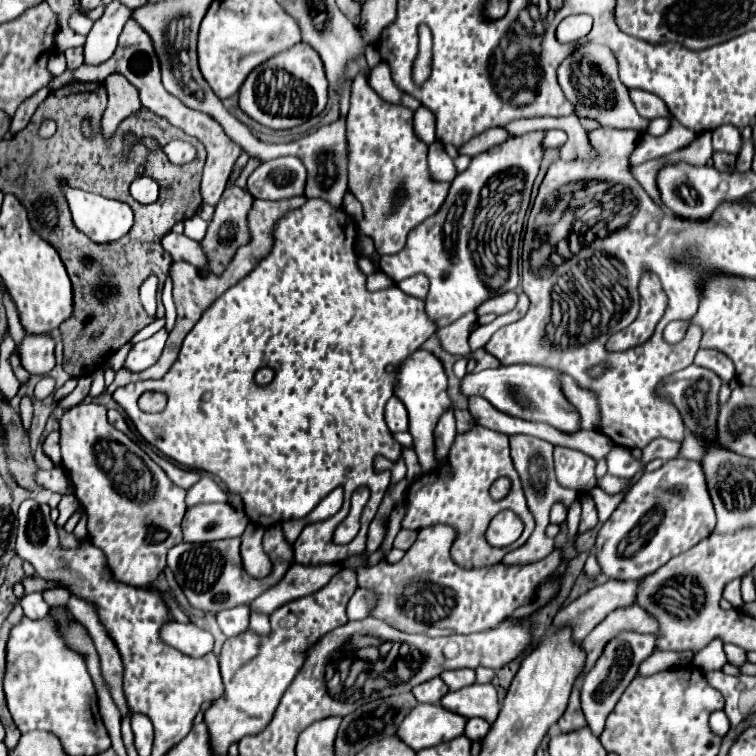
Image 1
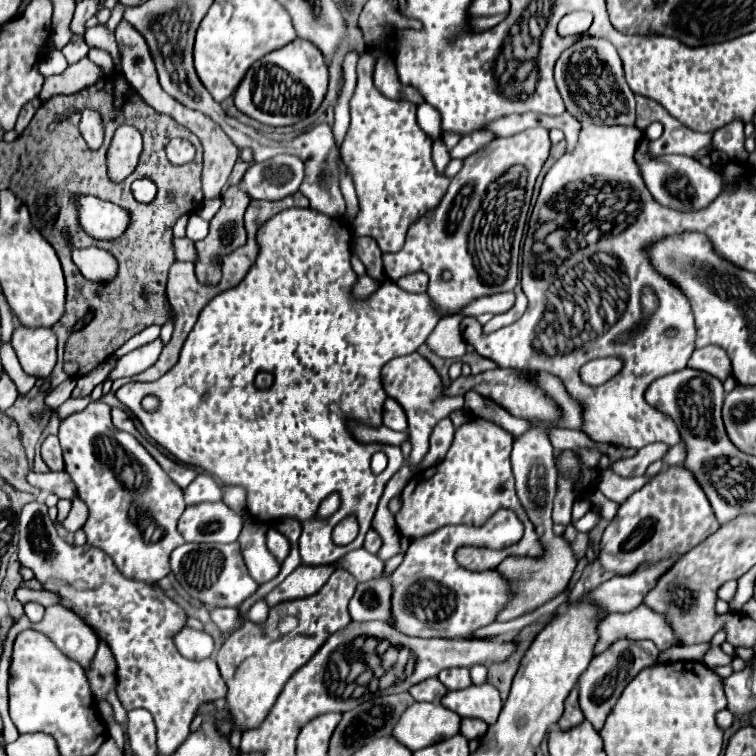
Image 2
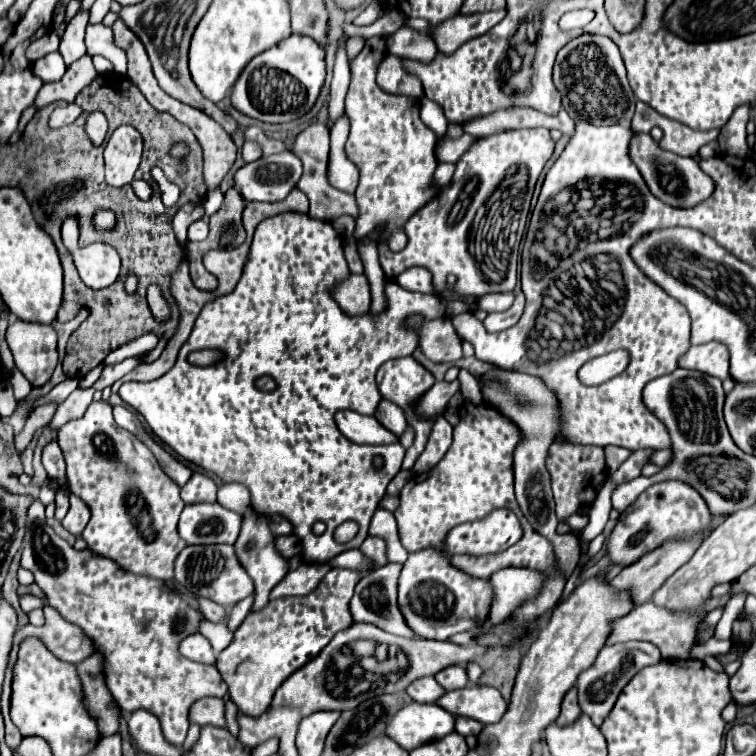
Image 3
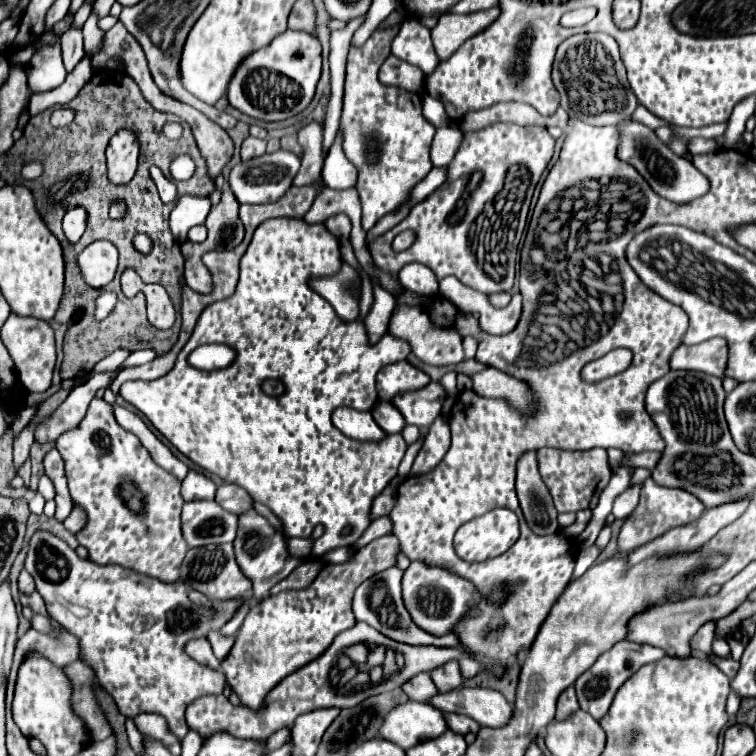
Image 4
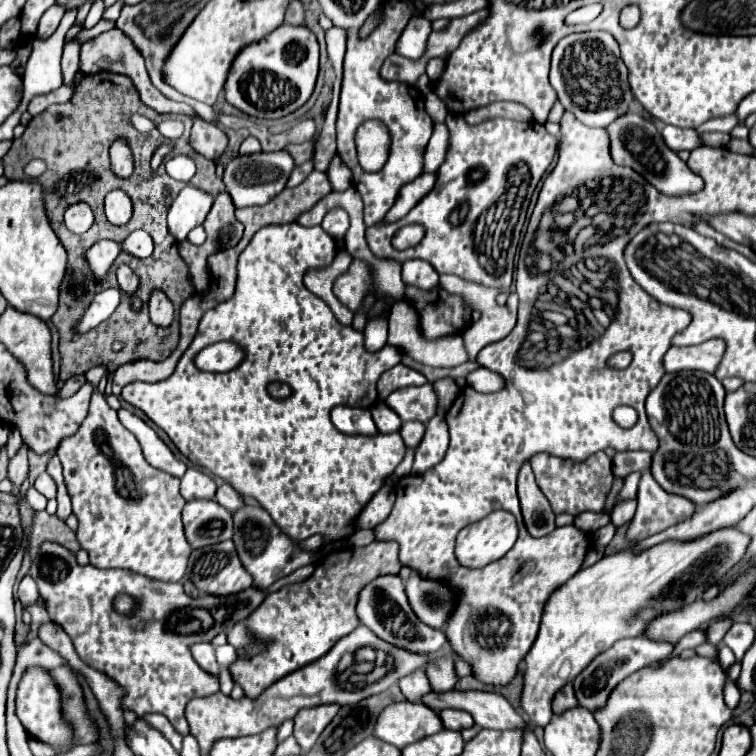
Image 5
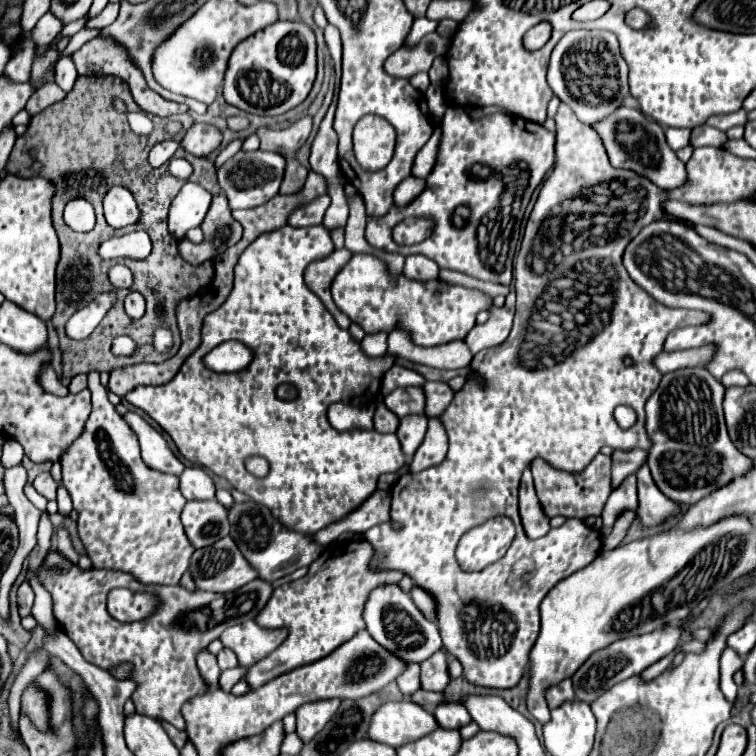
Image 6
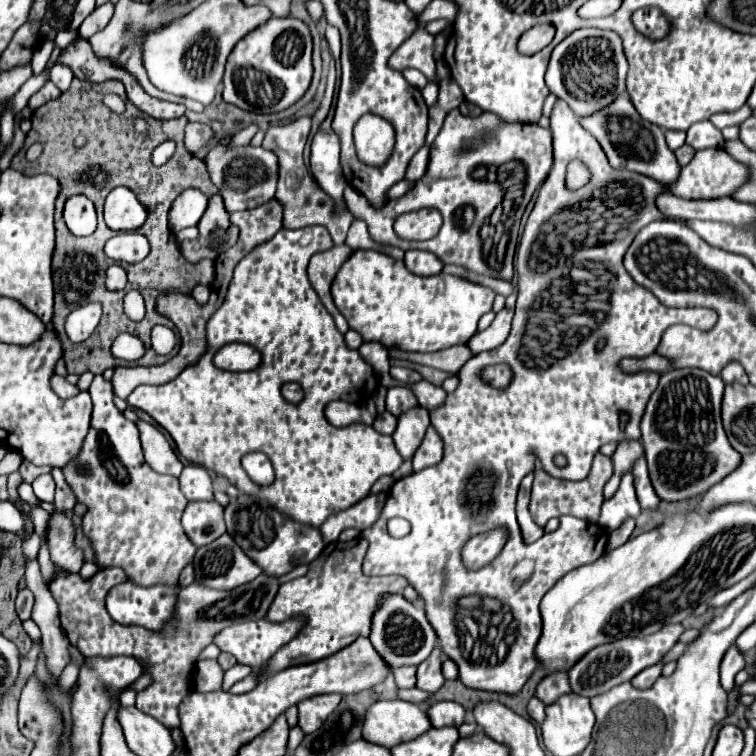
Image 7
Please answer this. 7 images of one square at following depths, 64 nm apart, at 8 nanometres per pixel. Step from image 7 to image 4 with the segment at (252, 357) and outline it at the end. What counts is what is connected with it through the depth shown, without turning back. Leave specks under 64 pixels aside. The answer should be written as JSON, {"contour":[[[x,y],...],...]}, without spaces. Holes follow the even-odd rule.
{"contour":[[[212,344],[212,346],[200,346],[190,356],[188,362],[200,370],[216,370],[226,368],[232,362],[232,350],[224,344]]]}

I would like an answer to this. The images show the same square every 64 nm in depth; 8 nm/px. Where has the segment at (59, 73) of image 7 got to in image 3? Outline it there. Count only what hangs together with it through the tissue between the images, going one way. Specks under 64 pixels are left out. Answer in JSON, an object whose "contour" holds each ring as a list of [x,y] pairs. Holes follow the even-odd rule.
{"contour":[[[78,10],[76,16],[70,20],[70,24],[66,26],[64,38],[60,42],[60,54],[66,62],[66,66],[70,66],[72,62],[76,62],[78,58],[82,58],[86,54],[86,44],[84,44],[84,30],[88,24],[90,12],[88,10]]]}

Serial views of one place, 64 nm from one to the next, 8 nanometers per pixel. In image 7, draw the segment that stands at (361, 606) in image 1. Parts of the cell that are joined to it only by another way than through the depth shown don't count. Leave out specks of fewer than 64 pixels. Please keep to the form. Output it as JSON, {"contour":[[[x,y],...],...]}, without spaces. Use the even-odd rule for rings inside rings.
{"contour":[[[392,594],[392,596],[382,596],[380,608],[376,608],[376,612],[372,614],[370,642],[392,668],[398,668],[398,666],[410,666],[410,664],[416,666],[422,660],[426,660],[430,652],[436,648],[438,636],[432,624],[428,624],[422,608],[408,602],[402,594]]]}

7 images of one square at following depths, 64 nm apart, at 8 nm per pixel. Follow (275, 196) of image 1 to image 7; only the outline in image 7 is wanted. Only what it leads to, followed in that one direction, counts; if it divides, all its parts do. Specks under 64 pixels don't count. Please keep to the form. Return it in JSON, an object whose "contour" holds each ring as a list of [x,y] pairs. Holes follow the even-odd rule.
{"contour":[[[228,138],[220,140],[206,156],[206,166],[210,172],[212,182],[218,186],[220,196],[224,198],[226,210],[236,212],[236,210],[248,210],[256,208],[268,200],[274,198],[276,194],[276,184],[278,184],[278,158],[274,152],[264,150],[264,148],[254,148],[254,146],[242,146],[234,150],[226,150]]]}

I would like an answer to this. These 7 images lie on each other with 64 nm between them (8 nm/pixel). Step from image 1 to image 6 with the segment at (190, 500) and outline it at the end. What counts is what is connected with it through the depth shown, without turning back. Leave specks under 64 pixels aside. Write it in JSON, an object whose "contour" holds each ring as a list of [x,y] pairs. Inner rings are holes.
{"contour":[[[190,466],[180,476],[180,492],[186,500],[214,500],[214,482],[198,466]]]}

